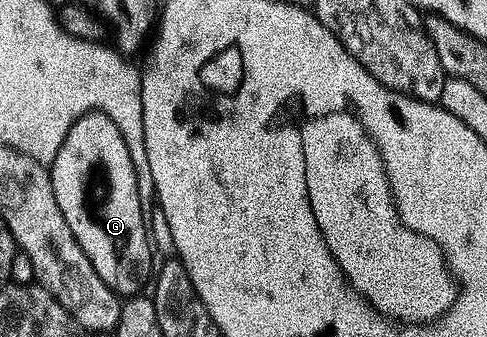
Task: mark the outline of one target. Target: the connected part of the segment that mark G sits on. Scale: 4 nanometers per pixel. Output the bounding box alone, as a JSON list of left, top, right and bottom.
[51,114,155,297]

